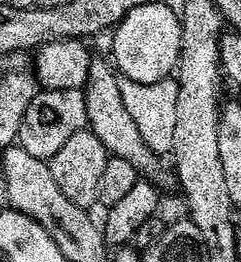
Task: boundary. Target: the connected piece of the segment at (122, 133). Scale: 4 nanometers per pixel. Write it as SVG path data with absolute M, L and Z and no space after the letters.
M94 61L90 65L88 86L84 88L84 100L88 110L88 127L106 145L109 156L124 161L130 161L136 172L145 180L151 181L160 188L161 192L176 191L178 180L171 170L163 167L161 156L152 152L150 145L142 141L142 133L138 133L138 125L134 125L134 117L126 109L126 103L122 101L120 92L121 76L111 62Z

